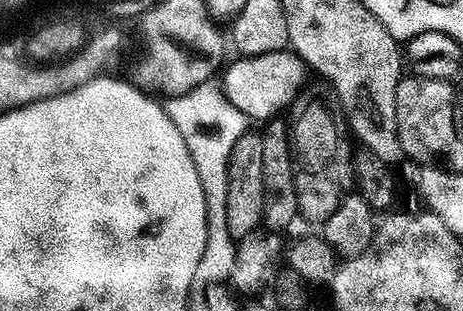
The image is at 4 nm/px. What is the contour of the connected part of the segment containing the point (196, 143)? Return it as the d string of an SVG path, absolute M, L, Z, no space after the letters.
M207 82L194 86L188 93L167 97L164 113L182 134L182 142L186 142L186 150L190 150L190 158L194 162L194 170L198 170L198 182L202 184L202 194L206 200L206 250L202 250L202 258L198 258L198 266L192 275L192 292L203 294L207 288L215 284L228 282L234 267L237 237L230 234L230 226L226 226L226 186L228 185L228 163L230 150L234 150L234 142L249 131L250 121L224 96L223 87L219 83Z

